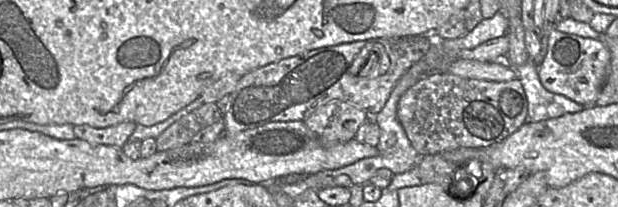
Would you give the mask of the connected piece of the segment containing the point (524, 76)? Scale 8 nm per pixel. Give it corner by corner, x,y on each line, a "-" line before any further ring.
528,61
515,70
527,98
528,122
540,122
565,114
581,112
585,109
585,106
563,95
549,92
542,85
538,68
533,63

